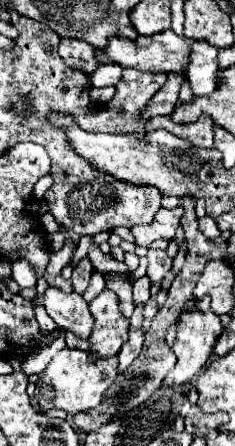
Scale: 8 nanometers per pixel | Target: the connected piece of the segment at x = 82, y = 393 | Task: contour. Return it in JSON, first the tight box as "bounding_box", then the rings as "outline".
{"bounding_box":[36,348,118,414],"outline":[[[78,348],[60,350],[48,368],[40,374],[36,382],[36,402],[42,410],[48,408],[64,408],[68,414],[86,412],[102,402],[106,388],[114,382],[118,368],[118,358],[94,358],[92,352],[84,352]]]}

